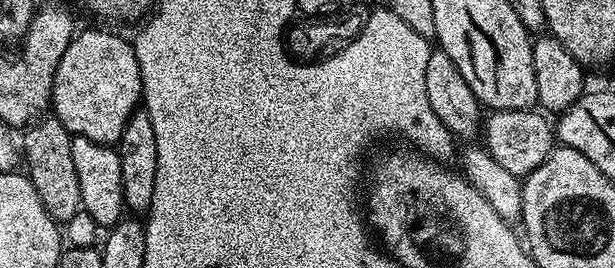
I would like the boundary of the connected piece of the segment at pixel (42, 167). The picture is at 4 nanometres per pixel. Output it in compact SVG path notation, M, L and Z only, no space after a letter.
M44 116L33 121L23 134L22 162L28 165L26 173L34 184L34 192L38 192L38 200L42 200L42 208L46 208L48 215L58 224L66 224L82 208L78 172L74 168L72 155L73 135L68 133L68 129L55 116Z

